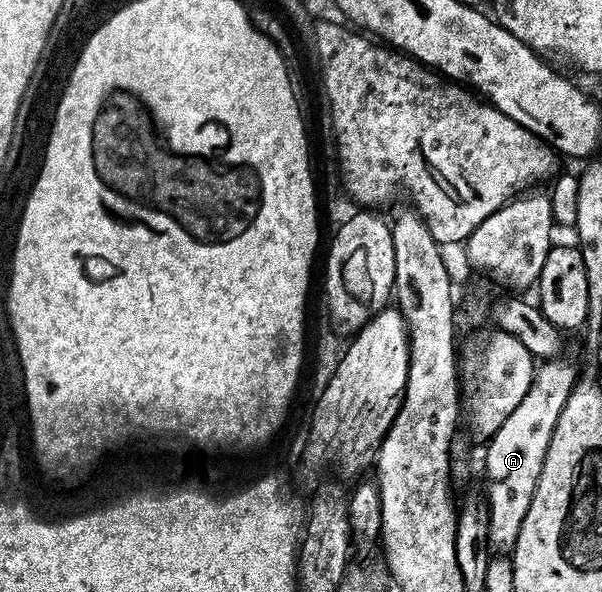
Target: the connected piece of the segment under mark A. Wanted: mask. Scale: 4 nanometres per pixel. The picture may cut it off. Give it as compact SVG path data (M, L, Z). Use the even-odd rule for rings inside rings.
M564 356L542 360L533 370L533 382L523 395L519 407L503 419L499 431L488 438L485 449L485 477L489 480L487 504L489 507L489 543L494 550L509 551L517 541L519 527L527 519L527 507L535 495L539 475L543 471L543 459L547 459L547 447L555 435L555 425L567 399L577 385L579 375Z

